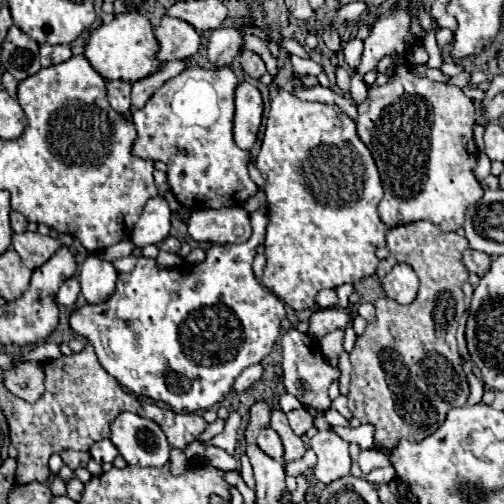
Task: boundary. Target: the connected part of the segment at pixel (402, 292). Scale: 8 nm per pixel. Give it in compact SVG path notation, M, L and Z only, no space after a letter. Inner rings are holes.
M396 264L384 278L382 288L398 304L410 304L418 292L418 276L408 264Z

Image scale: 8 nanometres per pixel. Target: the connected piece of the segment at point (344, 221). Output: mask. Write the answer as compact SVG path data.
M280 90L272 102L270 102L270 114L266 120L266 132L264 132L264 140L262 140L262 148L260 154L256 158L256 168L260 168L260 172L264 174L266 180L266 200L268 200L268 210L270 210L270 224L266 230L266 268L264 268L264 276L262 276L262 284L266 288L270 288L280 300L284 300L284 304L288 304L290 308L294 308L296 312L306 310L306 308L314 308L316 306L316 296L322 288L338 288L340 284L352 284L360 278L372 276L376 272L378 266L378 258L376 258L376 248L378 246L386 246L386 232L388 228L384 226L384 222L378 218L378 202L382 200L382 182L380 182L380 174L378 168L374 164L374 158L370 154L370 150L364 146L364 142L360 140L360 136L356 134L356 124L350 116L346 116L336 104L322 104L322 102L302 102L296 96L292 96L286 90Z

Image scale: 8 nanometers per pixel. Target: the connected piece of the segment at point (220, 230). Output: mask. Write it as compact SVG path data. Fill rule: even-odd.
M242 206L196 210L188 220L188 234L196 242L238 244L252 236L250 216Z

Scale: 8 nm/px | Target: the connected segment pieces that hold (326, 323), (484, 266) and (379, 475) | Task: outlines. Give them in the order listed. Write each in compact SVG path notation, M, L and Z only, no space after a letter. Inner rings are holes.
M326 308L326 310L312 310L310 314L310 328L308 328L308 336L314 336L314 340L322 340L326 334L330 334L336 328L346 328L350 322L348 310L342 308Z
M474 250L464 252L464 266L478 276L484 276L490 270L490 262L492 262L490 256L486 256L482 252L474 252Z
M392 466L376 468L376 470L368 472L368 474L364 474L364 478L366 478L366 480L370 480L370 482L374 482L374 484L388 484L388 482L392 482L392 480L394 480L394 476L396 476L396 472L394 472L394 468L392 468Z

